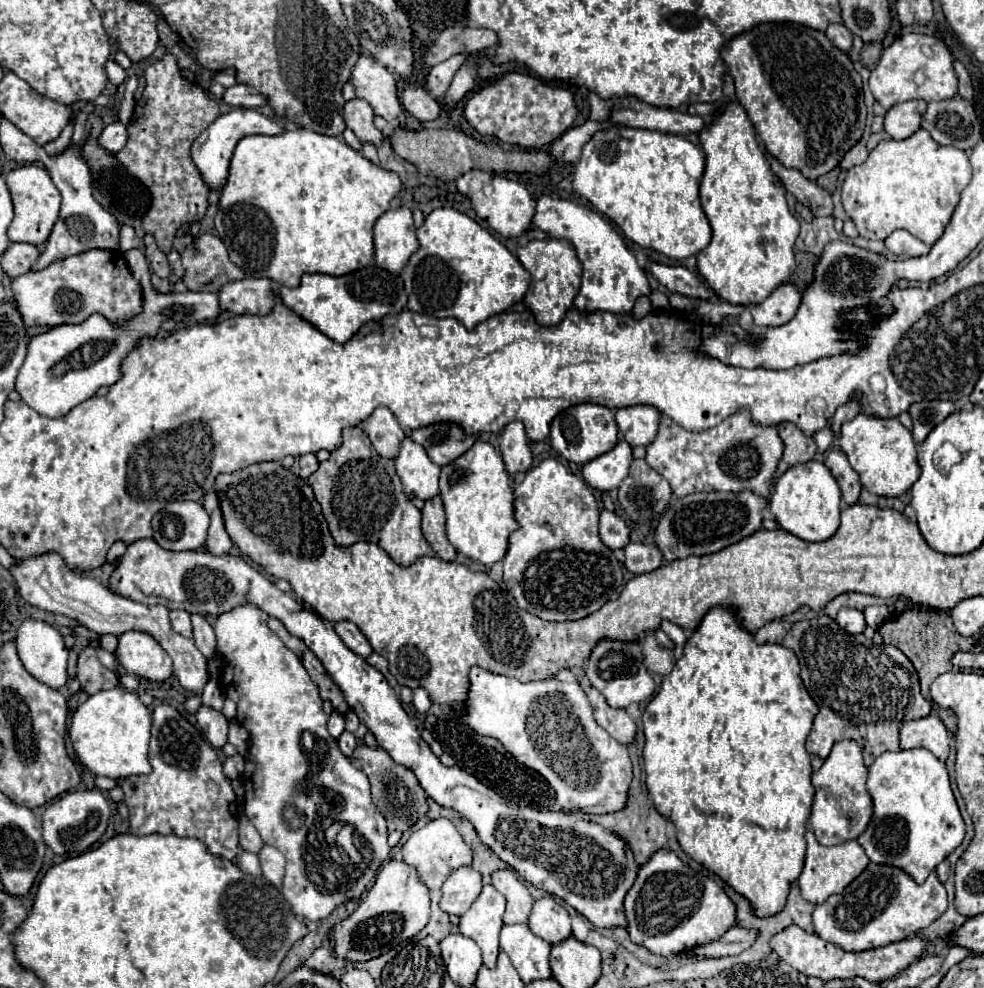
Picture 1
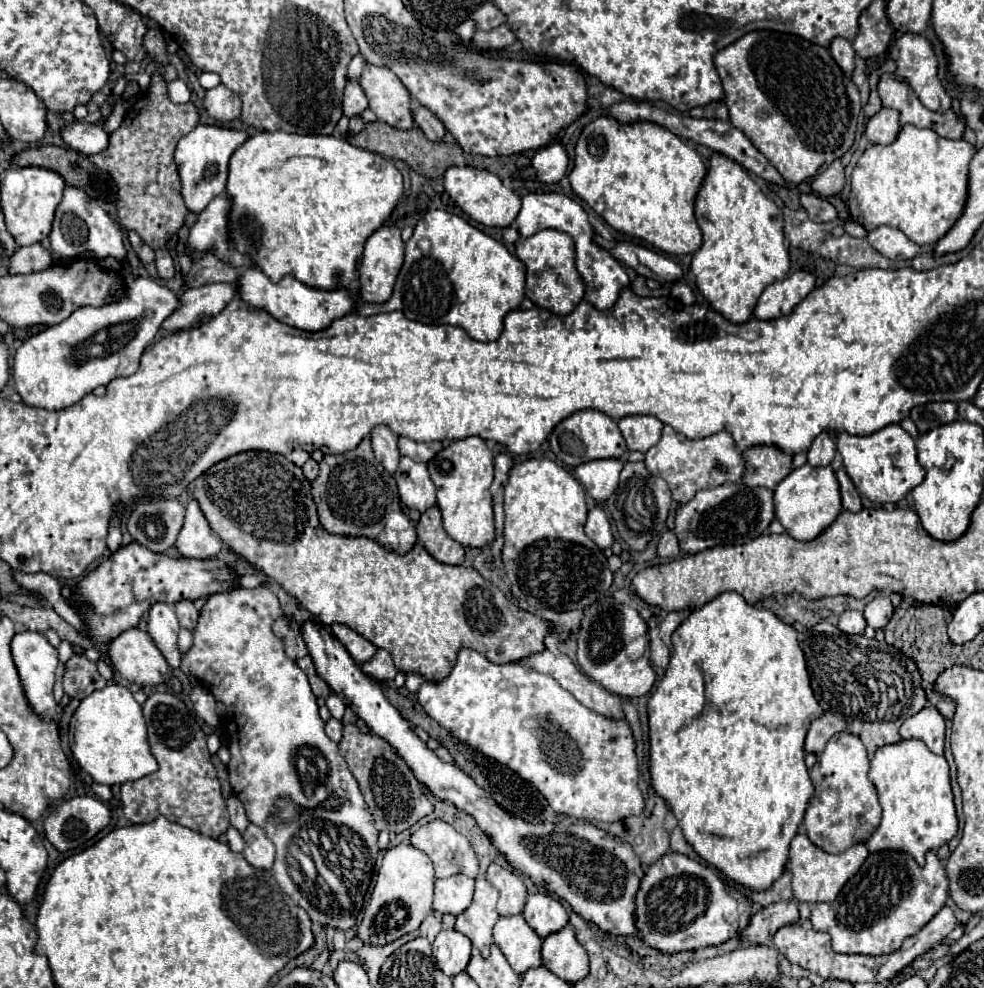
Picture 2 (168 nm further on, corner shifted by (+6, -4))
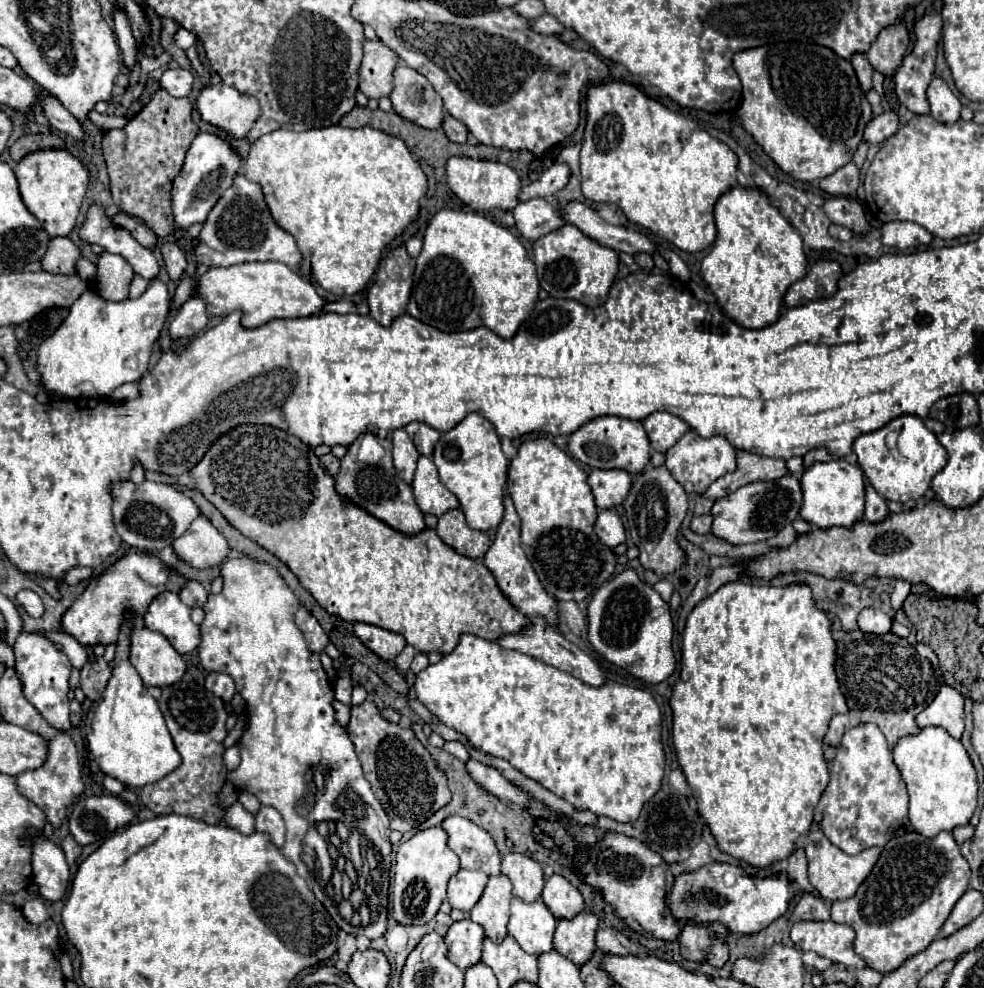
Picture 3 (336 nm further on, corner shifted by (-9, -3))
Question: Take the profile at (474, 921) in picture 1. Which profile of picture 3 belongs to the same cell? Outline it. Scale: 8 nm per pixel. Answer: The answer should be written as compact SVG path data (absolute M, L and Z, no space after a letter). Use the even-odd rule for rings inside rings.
M490 876L480 900L470 912L470 918L480 924L492 942L504 940L508 926L508 906L512 898L512 882L508 876Z

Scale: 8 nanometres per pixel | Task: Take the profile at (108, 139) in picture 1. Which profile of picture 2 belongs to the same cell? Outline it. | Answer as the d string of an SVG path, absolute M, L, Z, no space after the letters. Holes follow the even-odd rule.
M75 121L71 127L67 125L61 131L65 143L85 155L97 155L101 151L105 151L109 147L109 133L105 133L103 127L99 125L89 125L89 123L81 123Z

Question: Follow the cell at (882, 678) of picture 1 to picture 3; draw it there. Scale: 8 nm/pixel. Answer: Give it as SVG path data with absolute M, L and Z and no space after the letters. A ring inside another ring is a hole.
M852 630L838 640L836 654L836 676L846 696L850 712L846 716L838 716L842 720L830 722L830 730L824 738L828 746L838 746L844 732L862 722L878 724L890 748L896 746L900 738L920 732L916 724L916 714L922 712L924 706L928 706L934 700L936 692L942 686L940 672L936 672L938 658L932 652L932 648L922 646L920 654L920 644L914 634L908 638L900 638L896 634L876 636Z

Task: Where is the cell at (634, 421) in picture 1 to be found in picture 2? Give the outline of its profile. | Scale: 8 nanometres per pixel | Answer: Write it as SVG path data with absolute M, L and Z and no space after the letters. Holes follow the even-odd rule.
M627 415L619 419L617 425L623 433L627 449L641 453L657 445L663 429L663 423L653 415Z

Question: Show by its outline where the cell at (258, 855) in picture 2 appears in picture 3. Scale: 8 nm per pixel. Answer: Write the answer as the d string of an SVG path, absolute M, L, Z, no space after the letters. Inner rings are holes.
M262 806L256 812L254 818L256 818L256 830L258 832L268 832L270 838L272 838L272 842L278 848L282 848L286 828L284 828L284 820L282 820L280 812L276 812L276 808L272 808L272 806Z

